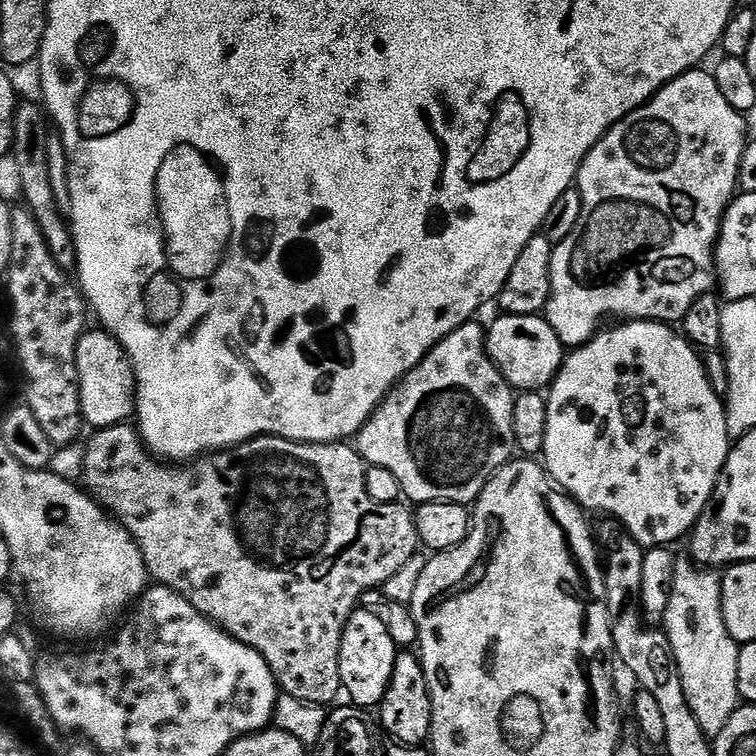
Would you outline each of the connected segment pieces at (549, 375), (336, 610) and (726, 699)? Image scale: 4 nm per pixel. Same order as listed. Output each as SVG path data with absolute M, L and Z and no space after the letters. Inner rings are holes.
M497 315L497 320L487 325L486 343L488 356L500 367L500 373L517 393L540 392L551 385L552 379L564 365L566 349L554 334L543 315L509 316Z
M131 423L115 424L91 434L93 436L89 438L88 444L83 445L83 487L105 512L115 517L132 535L132 539L140 547L149 577L157 585L173 588L175 592L182 594L182 598L186 598L186 602L190 602L194 610L218 625L223 632L229 632L238 642L258 650L258 654L266 658L283 695L293 696L308 704L331 705L331 700L342 692L338 666L342 630L350 614L356 611L360 595L369 592L371 588L380 588L387 580L394 578L394 574L398 574L398 570L402 570L402 566L406 566L406 562L410 562L410 558L417 555L421 547L413 509L403 508L403 503L400 502L374 502L374 498L366 494L366 465L359 451L348 442L303 444L281 436L262 435L237 444L234 448L225 448L222 452L209 452L183 466L173 466L171 463L161 462L144 447L139 431Z
M681 559L676 566L673 578L673 590L666 606L663 631L670 638L670 646L674 650L674 658L678 662L678 670L682 674L682 686L686 690L686 702L690 702L690 710L694 710L694 718L702 726L709 738L714 738L730 722L741 703L738 690L738 654L740 645L726 630L726 622L722 614L722 576L719 571L701 566L691 559Z

